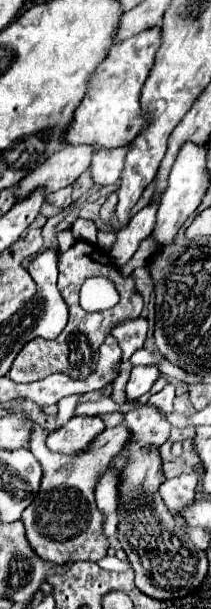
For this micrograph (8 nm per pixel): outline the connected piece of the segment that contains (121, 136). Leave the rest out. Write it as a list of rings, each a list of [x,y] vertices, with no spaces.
[[[160,27],[146,29],[136,37],[112,45],[106,61],[94,73],[88,95],[74,113],[74,121],[68,127],[66,141],[80,145],[88,143],[98,149],[112,149],[130,143],[140,129],[144,129],[144,111],[140,109],[140,89],[148,79],[148,73],[156,61],[156,49],[160,49]]]

